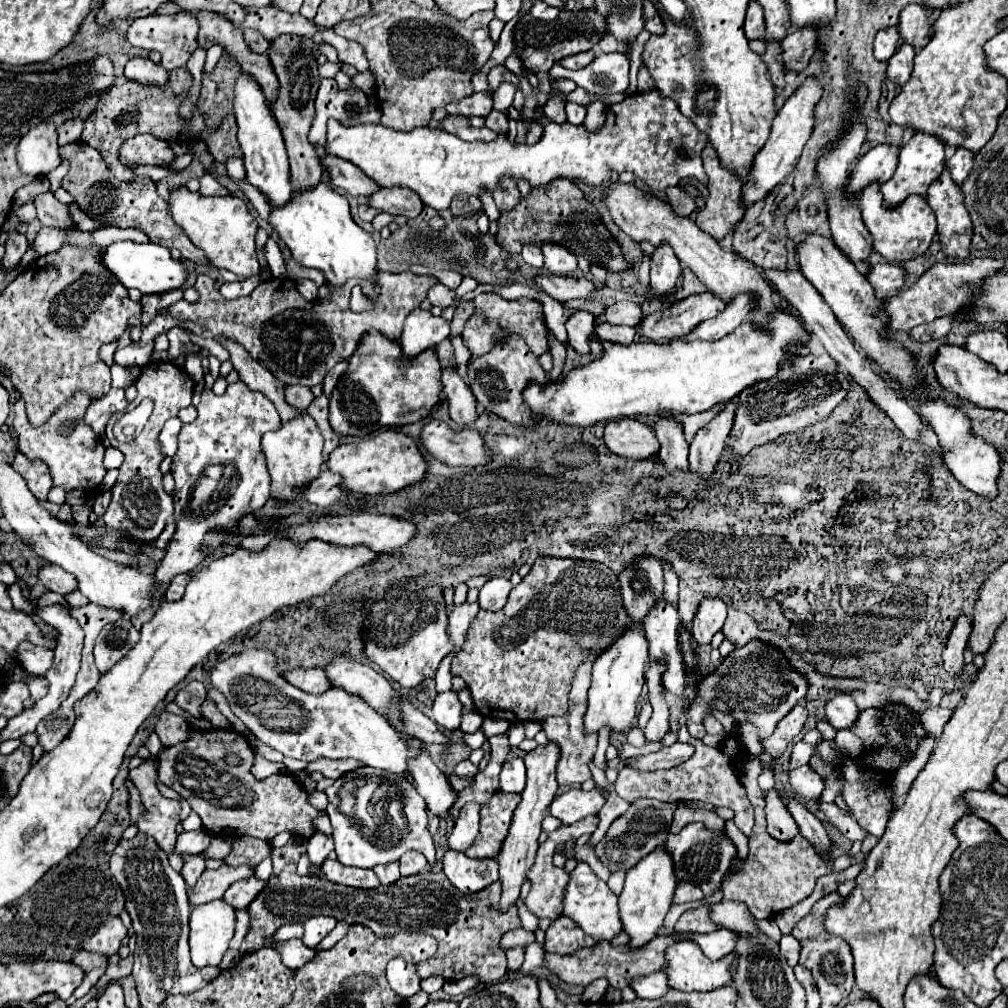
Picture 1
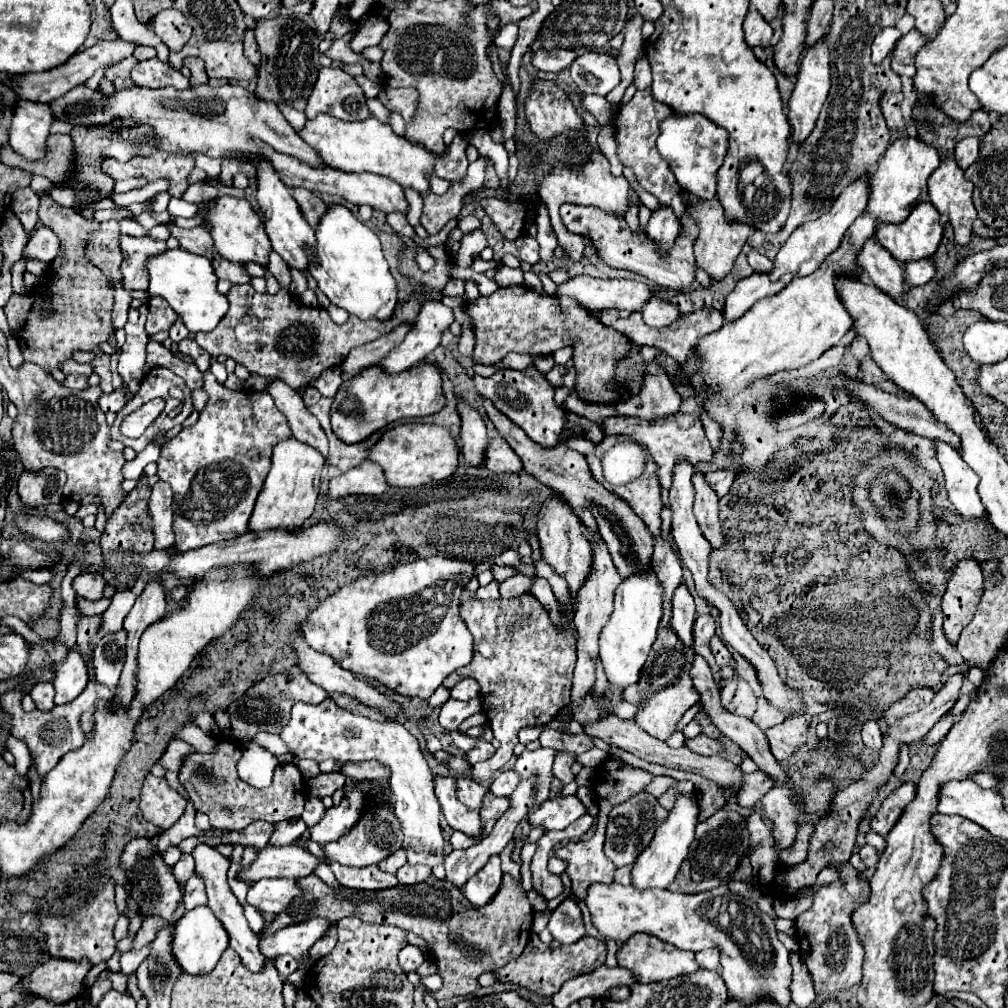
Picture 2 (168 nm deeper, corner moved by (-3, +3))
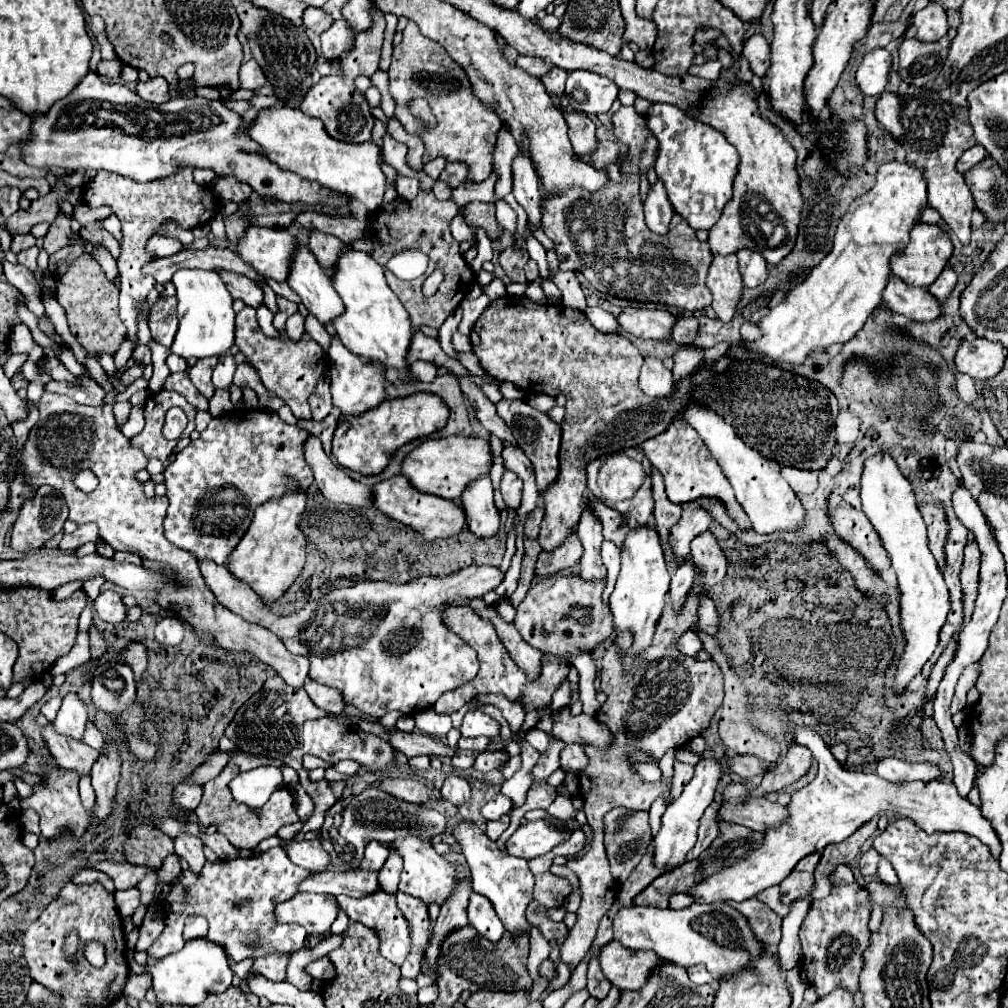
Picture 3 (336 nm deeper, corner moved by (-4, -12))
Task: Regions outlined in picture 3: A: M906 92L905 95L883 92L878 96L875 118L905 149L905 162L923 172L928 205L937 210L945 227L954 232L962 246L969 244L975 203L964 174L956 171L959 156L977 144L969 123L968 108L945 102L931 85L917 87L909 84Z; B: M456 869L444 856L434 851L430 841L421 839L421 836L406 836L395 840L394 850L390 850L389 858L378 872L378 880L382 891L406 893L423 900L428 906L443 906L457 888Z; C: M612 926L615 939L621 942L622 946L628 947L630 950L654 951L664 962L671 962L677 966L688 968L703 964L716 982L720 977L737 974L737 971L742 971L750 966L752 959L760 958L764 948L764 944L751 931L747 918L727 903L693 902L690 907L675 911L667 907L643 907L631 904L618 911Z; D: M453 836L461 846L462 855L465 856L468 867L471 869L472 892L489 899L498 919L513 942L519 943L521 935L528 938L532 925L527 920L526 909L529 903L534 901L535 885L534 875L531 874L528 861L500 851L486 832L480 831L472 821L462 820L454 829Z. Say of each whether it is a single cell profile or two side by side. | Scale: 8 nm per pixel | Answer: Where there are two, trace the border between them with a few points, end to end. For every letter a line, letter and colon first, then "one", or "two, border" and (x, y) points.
A: one
B: two, border (394, 849), (402, 860), (397, 885), (398, 891)
C: one
D: one

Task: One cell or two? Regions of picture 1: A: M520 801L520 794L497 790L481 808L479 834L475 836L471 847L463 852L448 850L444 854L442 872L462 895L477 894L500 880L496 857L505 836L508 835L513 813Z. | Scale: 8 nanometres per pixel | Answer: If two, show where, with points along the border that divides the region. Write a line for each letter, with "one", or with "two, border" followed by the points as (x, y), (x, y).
A: two, border (461, 852), (466, 856), (474, 858), (495, 858)

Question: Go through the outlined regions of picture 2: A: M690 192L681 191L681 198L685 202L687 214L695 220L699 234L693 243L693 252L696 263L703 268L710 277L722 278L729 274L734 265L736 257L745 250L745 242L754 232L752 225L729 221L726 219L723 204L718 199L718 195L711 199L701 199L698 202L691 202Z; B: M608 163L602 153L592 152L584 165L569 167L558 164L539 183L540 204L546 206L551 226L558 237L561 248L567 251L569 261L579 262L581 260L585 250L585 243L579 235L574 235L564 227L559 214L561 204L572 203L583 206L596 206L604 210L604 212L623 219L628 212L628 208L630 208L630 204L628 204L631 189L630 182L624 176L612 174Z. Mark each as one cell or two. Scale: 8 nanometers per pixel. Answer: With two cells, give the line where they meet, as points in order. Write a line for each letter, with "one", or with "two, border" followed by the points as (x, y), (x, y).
A: one
B: one

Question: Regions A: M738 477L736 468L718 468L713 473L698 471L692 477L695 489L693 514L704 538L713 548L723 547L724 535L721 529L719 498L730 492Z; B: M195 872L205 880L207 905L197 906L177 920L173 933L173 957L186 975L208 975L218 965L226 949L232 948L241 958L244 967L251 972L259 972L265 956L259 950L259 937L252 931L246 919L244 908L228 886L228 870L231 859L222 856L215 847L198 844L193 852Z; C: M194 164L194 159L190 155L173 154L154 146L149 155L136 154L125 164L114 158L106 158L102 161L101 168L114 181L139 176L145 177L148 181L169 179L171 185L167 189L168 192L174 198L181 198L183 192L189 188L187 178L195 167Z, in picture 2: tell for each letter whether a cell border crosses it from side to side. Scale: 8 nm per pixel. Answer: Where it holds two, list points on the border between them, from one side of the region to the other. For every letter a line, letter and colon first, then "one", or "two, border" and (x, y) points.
A: two, border (706, 474), (705, 479), (719, 497)
B: two, border (207, 904), (225, 929), (229, 946)
C: one

